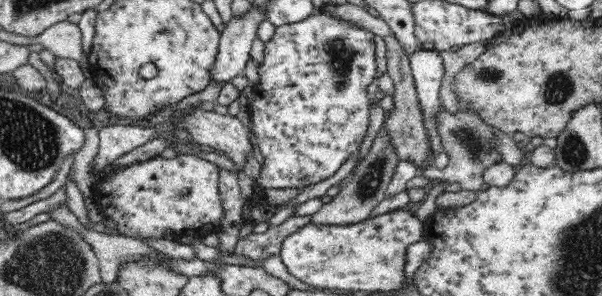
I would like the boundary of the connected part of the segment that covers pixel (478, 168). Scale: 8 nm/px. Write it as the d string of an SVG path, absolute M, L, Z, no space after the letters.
M459 95L457 96L457 105L459 109L457 114L454 114L446 111L440 103L439 112L436 112L436 117L433 118L439 138L441 138L443 151L448 155L448 165L443 171L429 169L427 177L435 182L457 183L465 191L479 192L481 185L485 183L487 169L504 161L503 156L494 145L494 137L498 138L498 133L503 131L483 121L477 110L473 110L467 102L459 100Z

